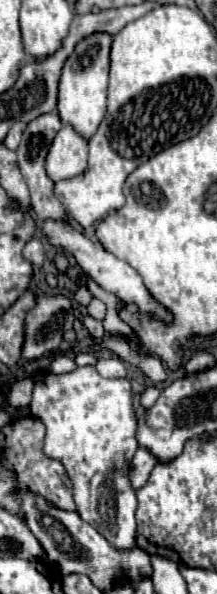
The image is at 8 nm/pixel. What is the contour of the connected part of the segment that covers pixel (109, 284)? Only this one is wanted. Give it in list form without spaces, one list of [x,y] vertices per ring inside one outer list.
[[[46,219],[46,221],[42,221],[42,231],[44,231],[46,239],[48,239],[52,245],[56,245],[58,249],[64,249],[64,253],[74,255],[76,261],[78,261],[78,265],[82,267],[82,271],[84,271],[86,275],[90,275],[92,281],[96,281],[104,291],[114,293],[122,303],[134,303],[134,305],[138,305],[138,309],[140,309],[142,313],[148,313],[150,317],[154,317],[154,319],[158,319],[158,321],[164,321],[164,323],[170,323],[170,321],[172,321],[172,313],[170,313],[166,307],[162,307],[162,305],[150,295],[150,291],[144,287],[142,277],[138,275],[138,271],[136,271],[134,267],[130,267],[126,261],[114,257],[112,253],[108,253],[108,251],[104,251],[104,249],[98,249],[88,237],[84,237],[84,235],[82,235],[78,229],[74,229],[70,223]]]

